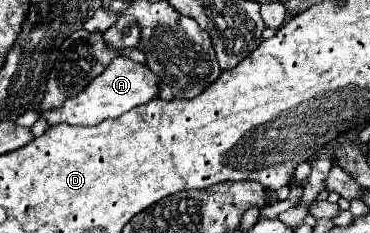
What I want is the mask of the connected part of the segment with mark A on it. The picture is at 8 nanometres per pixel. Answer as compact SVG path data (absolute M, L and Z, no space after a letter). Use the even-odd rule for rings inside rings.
M117 56L105 68L105 72L101 72L95 80L91 80L87 84L87 88L83 88L83 92L79 92L79 96L67 98L63 102L63 106L59 106L59 108L43 110L41 118L47 120L47 124L59 124L59 122L79 124L79 126L99 124L107 118L117 118L121 114L125 114L127 110L153 100L157 96L157 84L159 84L159 78L145 64L137 64L133 60Z

